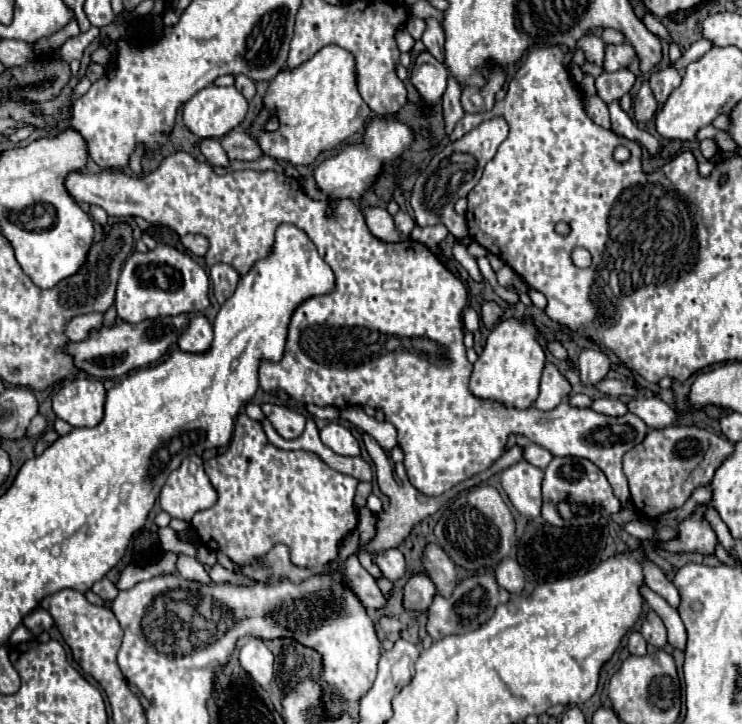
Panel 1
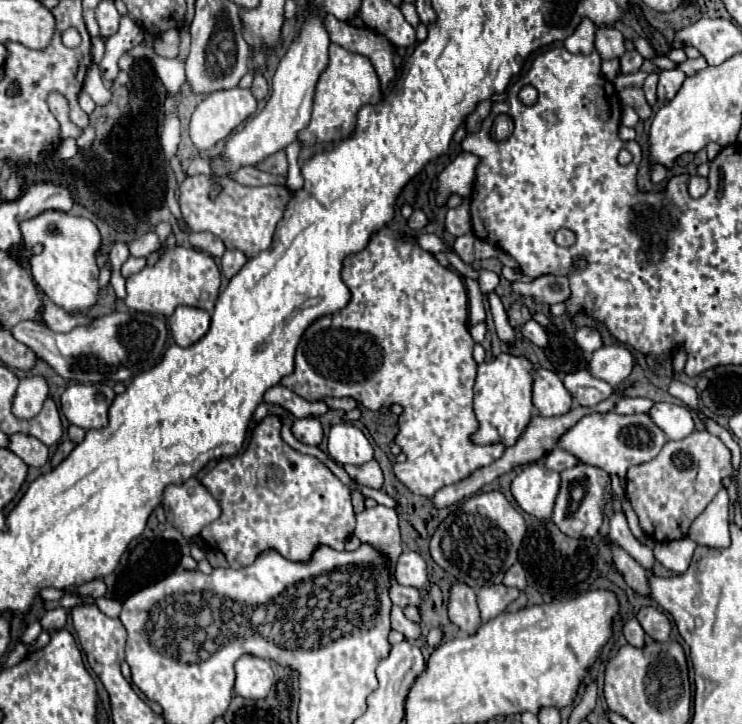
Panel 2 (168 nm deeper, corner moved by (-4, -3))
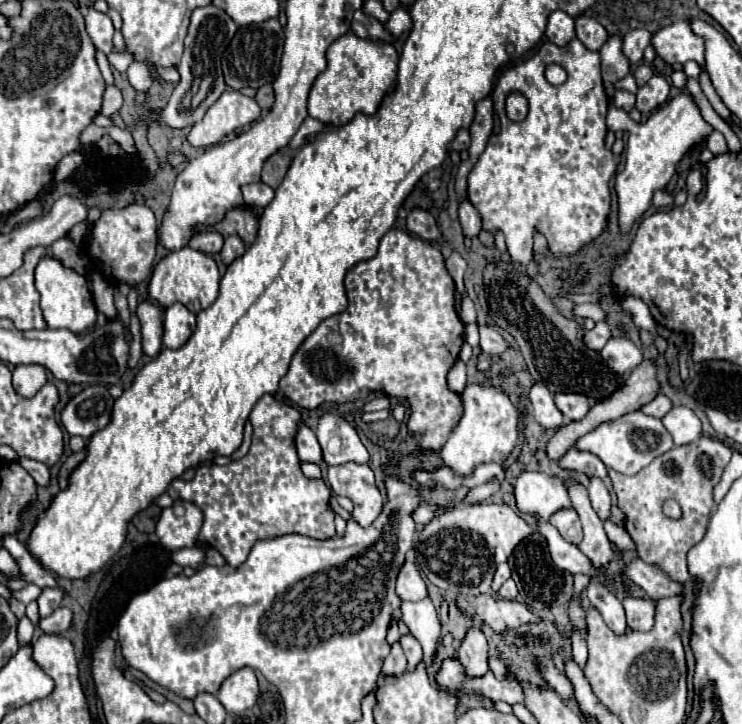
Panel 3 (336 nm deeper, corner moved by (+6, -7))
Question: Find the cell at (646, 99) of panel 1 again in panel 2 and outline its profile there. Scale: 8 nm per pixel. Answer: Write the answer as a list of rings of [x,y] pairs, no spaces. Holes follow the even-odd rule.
[[[650,73],[642,85],[644,93],[646,93],[646,99],[650,105],[656,103],[656,83],[658,83],[658,73]]]

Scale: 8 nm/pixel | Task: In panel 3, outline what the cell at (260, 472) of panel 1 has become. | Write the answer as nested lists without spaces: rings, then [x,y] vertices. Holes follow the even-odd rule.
[[[264,395],[252,409],[252,429],[254,429],[252,445],[250,445],[250,451],[242,459],[232,461],[228,465],[200,465],[192,481],[176,479],[168,487],[168,495],[172,499],[180,497],[202,509],[204,525],[200,529],[198,539],[204,545],[220,551],[226,563],[232,567],[240,567],[246,561],[254,543],[260,539],[272,539],[272,537],[298,533],[298,535],[324,541],[336,535],[334,533],[334,511],[330,509],[328,485],[324,483],[324,479],[308,479],[300,471],[300,459],[294,447],[294,435],[298,429],[298,421],[300,421],[300,413],[292,405],[278,401],[274,395]]]

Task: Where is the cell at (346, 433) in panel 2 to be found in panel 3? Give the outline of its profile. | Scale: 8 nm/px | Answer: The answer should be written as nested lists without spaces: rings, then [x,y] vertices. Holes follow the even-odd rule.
[[[332,413],[324,415],[318,423],[316,437],[328,465],[342,465],[350,461],[368,463],[368,451],[362,445],[356,429],[340,417]]]

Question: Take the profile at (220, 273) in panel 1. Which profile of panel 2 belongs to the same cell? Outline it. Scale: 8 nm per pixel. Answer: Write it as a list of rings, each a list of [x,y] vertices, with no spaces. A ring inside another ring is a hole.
[[[228,249],[224,255],[222,255],[222,273],[230,279],[234,277],[234,273],[238,273],[242,269],[242,265],[248,261],[248,257],[238,251],[238,249]]]

